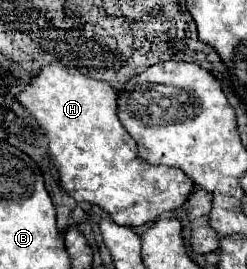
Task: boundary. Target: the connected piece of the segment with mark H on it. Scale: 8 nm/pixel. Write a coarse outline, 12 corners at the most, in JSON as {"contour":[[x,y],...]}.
{"contour":[[51,64],[17,102],[61,188],[115,224],[183,206],[193,182],[147,166],[117,90]]}

